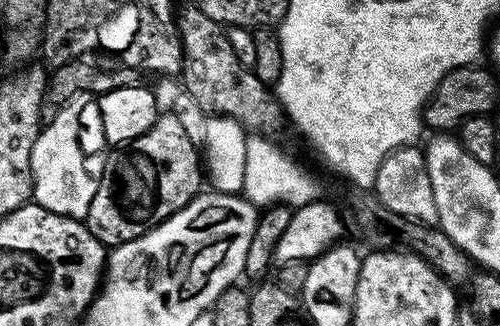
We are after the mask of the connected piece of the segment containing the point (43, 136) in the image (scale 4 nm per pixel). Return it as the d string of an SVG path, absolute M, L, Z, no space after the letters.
M81 92L57 109L50 121L39 131L30 159L30 173L34 183L33 203L49 212L81 221L86 219L88 206L92 206L92 198L96 198L96 186L104 167L103 157L86 157L78 145L78 115L85 110L89 100L91 103L91 93Z

